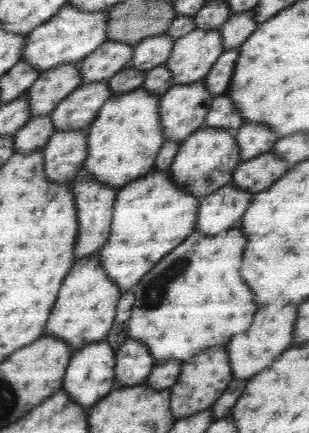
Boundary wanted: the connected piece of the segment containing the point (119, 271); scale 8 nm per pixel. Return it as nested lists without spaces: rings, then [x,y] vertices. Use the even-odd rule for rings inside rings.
[[[151,170],[140,179],[128,183],[115,193],[115,203],[112,212],[111,232],[104,246],[101,247],[100,263],[106,276],[122,291],[132,289],[152,270],[165,255],[168,255],[177,245],[180,245],[195,229],[196,216],[198,216],[198,199],[187,195],[174,181],[169,171],[156,172]]]

